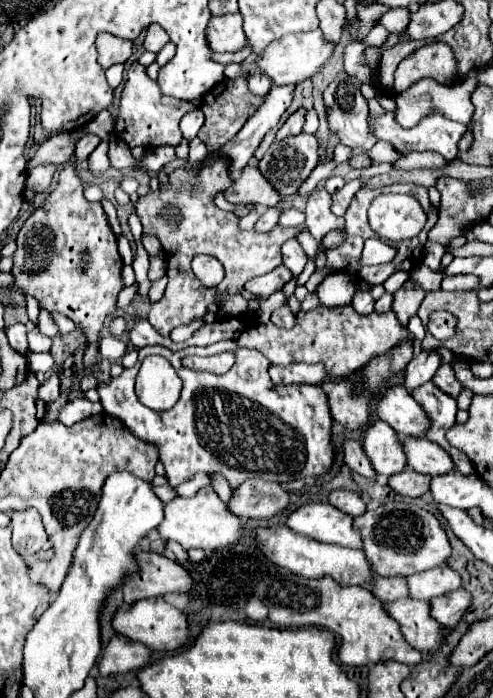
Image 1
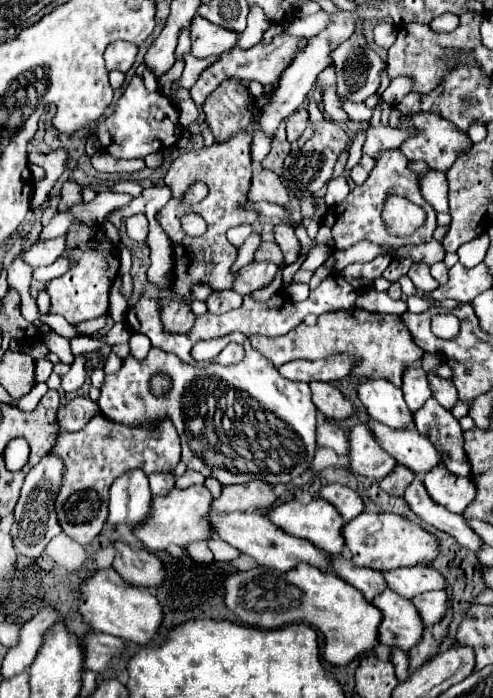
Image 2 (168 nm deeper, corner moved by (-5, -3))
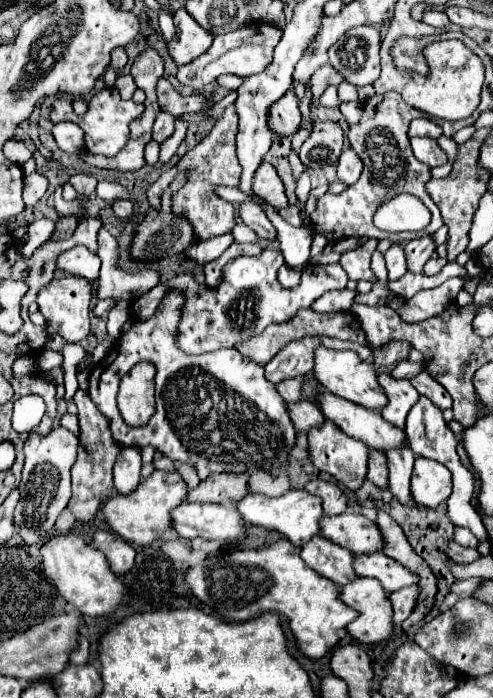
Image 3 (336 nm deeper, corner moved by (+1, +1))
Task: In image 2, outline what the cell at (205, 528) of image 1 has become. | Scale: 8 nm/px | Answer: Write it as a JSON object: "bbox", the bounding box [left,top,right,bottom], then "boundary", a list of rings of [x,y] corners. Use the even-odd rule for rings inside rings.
{"bbox":[133,486,213,552],"boundary":[[[189,486],[185,490],[173,488],[165,498],[153,498],[153,512],[149,520],[137,526],[133,532],[145,544],[147,550],[159,552],[165,550],[169,544],[177,544],[181,548],[189,546],[191,542],[207,542],[213,536],[213,528],[209,526],[209,512],[211,512],[213,496],[209,490],[201,486]]]}

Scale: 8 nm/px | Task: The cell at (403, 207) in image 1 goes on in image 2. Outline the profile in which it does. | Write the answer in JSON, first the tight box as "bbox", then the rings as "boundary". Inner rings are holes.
{"bbox":[381,196,425,236],"boundary":[[[389,196],[385,200],[381,218],[385,218],[385,226],[389,226],[391,234],[409,236],[419,230],[425,222],[425,210],[417,208],[413,202],[401,196]]]}

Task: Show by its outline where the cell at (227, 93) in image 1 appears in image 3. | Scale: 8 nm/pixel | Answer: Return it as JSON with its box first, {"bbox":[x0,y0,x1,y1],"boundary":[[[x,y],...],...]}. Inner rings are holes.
{"bbox":[157,78,205,116],"boundary":[[[161,78],[157,84],[157,96],[159,96],[161,110],[173,116],[195,114],[195,112],[201,112],[201,108],[205,106],[205,98],[201,94],[181,96],[165,78]]]}

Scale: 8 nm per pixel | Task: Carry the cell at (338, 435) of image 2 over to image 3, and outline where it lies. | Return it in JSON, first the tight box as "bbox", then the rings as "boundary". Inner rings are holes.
{"bbox":[287,400,325,432],"boundary":[[[299,400],[299,402],[293,402],[287,406],[289,414],[291,414],[291,422],[293,426],[299,430],[299,432],[307,432],[309,428],[313,426],[319,426],[325,418],[323,414],[319,412],[319,406],[313,404],[313,402],[307,402],[307,400]]]}

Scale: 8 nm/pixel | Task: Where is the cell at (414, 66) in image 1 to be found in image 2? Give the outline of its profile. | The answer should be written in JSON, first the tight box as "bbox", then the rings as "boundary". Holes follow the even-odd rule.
{"bbox":[381,76,413,104],"boundary":[[[399,76],[387,86],[387,90],[381,94],[381,98],[383,98],[383,102],[393,104],[393,102],[401,102],[401,98],[405,98],[405,94],[409,94],[409,92],[413,92],[413,78]]]}

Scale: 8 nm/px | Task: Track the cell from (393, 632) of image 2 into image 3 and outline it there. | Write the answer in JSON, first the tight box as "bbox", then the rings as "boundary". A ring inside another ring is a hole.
{"bbox":[341,576,393,644],"boundary":[[[357,576],[347,586],[341,586],[341,600],[357,610],[357,618],[345,626],[347,634],[361,644],[385,640],[393,630],[393,608],[375,578]]]}

